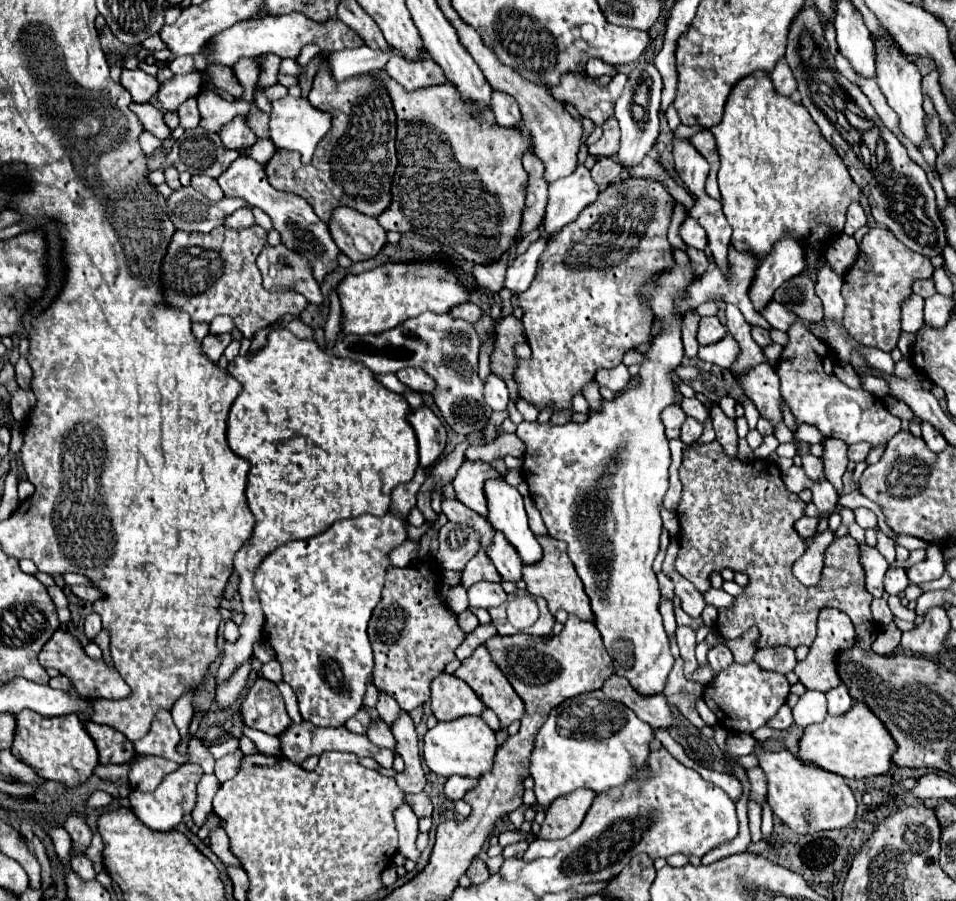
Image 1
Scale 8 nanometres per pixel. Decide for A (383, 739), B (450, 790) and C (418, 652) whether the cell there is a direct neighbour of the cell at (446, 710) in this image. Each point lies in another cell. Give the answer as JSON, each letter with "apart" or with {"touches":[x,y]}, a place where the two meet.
{"A":"apart","B":"apart","C":{"touches":[430,684]}}

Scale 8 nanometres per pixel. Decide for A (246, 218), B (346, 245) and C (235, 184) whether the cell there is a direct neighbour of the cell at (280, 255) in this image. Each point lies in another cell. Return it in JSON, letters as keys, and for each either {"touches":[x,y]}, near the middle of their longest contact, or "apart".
{"A":"apart","B":"apart","C":{"touches":[305,258]}}

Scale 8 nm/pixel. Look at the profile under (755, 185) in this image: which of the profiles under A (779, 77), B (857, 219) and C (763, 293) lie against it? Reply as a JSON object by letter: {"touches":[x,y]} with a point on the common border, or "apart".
{"A":{"touches":[774,87]},"B":{"touches":[846,214]},"C":{"touches":[791,236]}}

